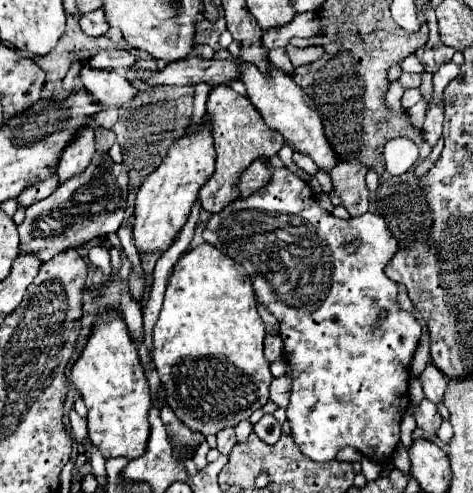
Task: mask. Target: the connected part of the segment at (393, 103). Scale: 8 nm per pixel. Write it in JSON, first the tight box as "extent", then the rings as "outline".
{"extent":[386,82,406,112],"outline":[[[394,82],[388,92],[386,92],[386,106],[392,110],[392,112],[402,112],[402,106],[400,106],[400,98],[402,98],[402,92],[406,88],[400,86],[398,82]]]}

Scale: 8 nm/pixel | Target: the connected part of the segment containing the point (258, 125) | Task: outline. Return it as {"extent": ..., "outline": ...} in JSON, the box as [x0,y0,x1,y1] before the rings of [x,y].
{"extent":[200,84,284,212],"outline":[[[218,84],[218,88],[212,88],[208,94],[206,102],[206,114],[204,114],[204,124],[212,128],[212,138],[214,138],[214,148],[216,148],[216,170],[214,174],[206,180],[206,184],[200,188],[200,202],[202,208],[208,212],[218,212],[226,204],[238,198],[236,182],[240,172],[256,158],[260,156],[274,156],[282,148],[284,140],[280,132],[274,132],[266,126],[262,120],[260,112],[250,104],[250,100],[238,92],[234,92],[226,84]]]}

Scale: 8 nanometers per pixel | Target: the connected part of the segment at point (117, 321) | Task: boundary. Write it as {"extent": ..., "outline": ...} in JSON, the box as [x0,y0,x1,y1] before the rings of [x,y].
{"extent":[68,310,150,458],"outline":[[[104,310],[96,314],[86,346],[68,378],[88,408],[88,436],[102,456],[138,458],[144,452],[150,434],[150,386],[138,358],[136,342],[118,312]]]}

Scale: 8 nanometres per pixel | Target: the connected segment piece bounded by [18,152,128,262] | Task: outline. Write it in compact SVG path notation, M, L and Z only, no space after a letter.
M94 152L94 158L90 160L90 166L84 172L62 182L46 200L40 200L38 204L32 204L30 210L26 210L24 222L18 226L20 252L34 252L42 262L48 262L48 258L56 256L66 248L76 248L96 236L116 232L124 220L126 196L126 170L116 164L110 154Z

